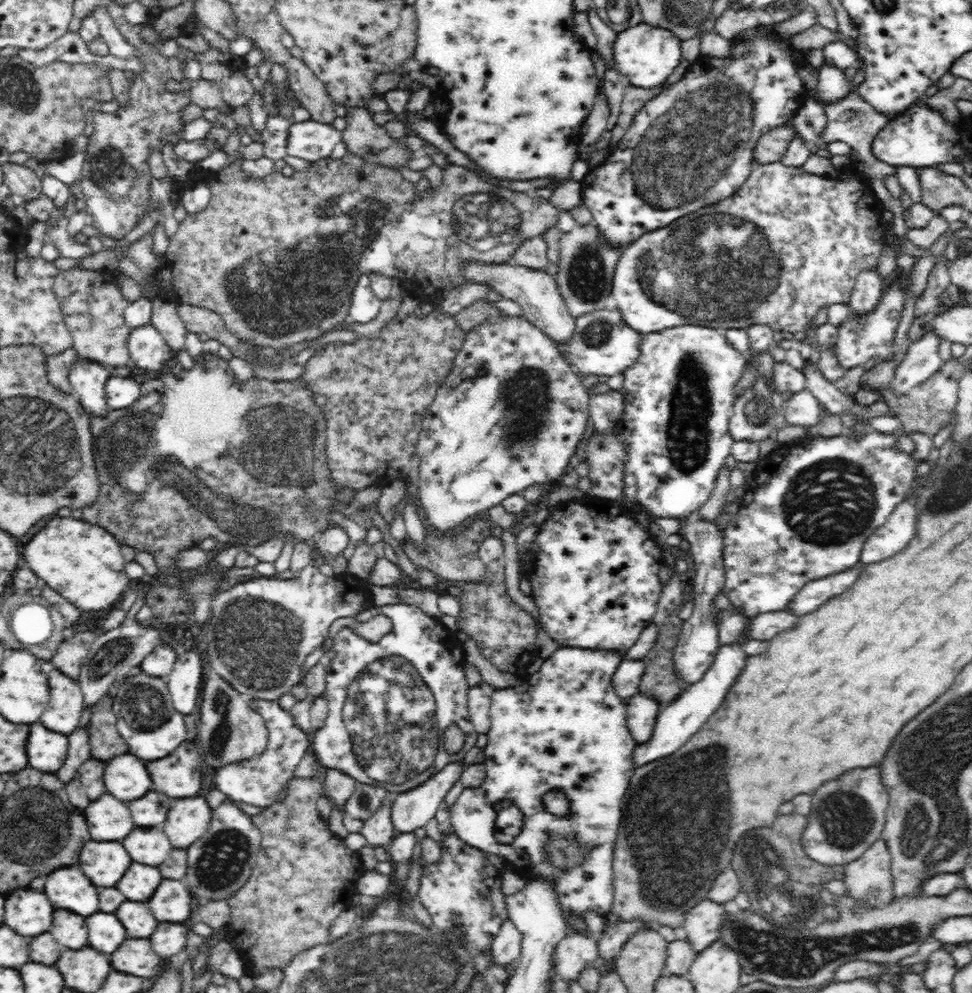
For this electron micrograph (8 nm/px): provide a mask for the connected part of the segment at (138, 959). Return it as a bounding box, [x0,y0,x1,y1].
[110,938,160,976]

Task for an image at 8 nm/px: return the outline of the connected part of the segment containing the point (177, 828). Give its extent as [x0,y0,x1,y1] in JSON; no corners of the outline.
[162,796,212,848]

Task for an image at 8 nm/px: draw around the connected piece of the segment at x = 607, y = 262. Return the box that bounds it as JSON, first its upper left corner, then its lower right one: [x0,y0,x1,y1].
[554,220,622,318]

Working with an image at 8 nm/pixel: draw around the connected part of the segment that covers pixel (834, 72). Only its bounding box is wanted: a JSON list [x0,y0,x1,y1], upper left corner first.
[816,62,850,106]

